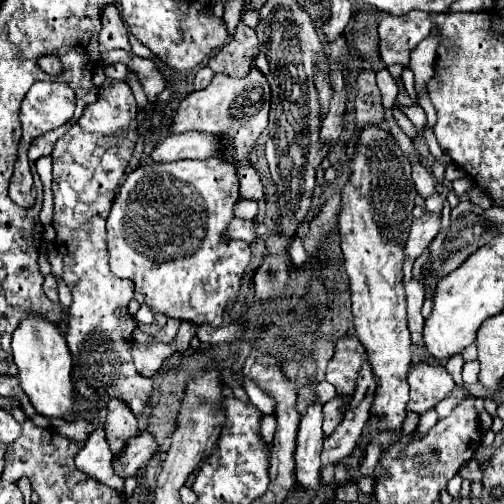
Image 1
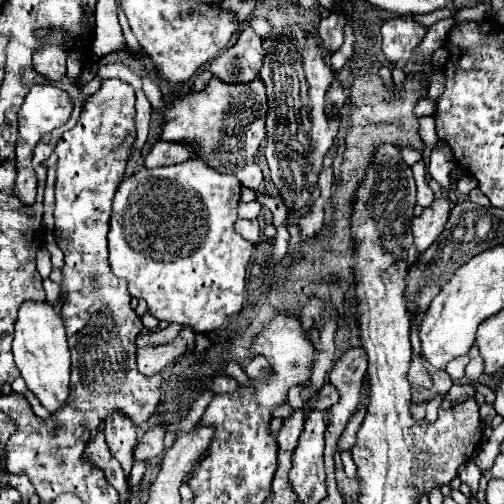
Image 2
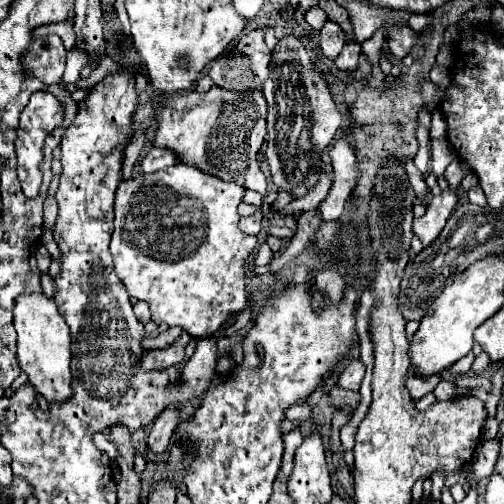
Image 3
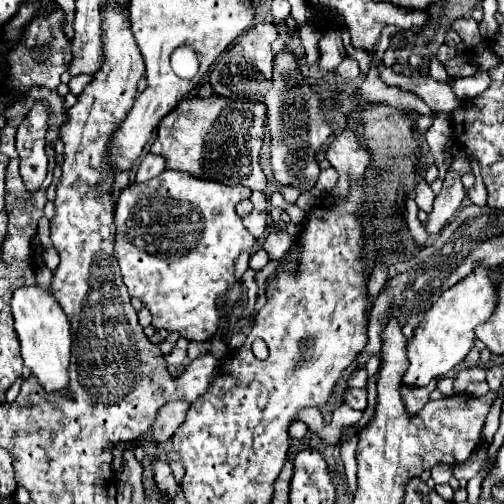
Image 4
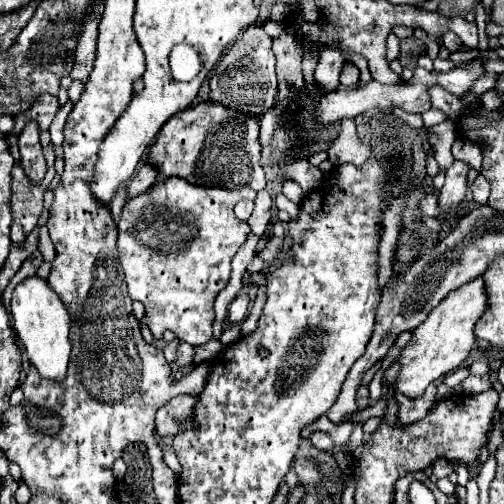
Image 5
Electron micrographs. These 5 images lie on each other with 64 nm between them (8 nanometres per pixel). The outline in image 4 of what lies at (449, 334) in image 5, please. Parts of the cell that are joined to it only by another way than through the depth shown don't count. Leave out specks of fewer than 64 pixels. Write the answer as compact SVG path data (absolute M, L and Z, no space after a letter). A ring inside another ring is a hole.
M476 268L476 272L470 272L432 304L422 324L414 330L414 336L408 340L410 366L402 378L404 384L426 386L430 380L448 374L472 350L474 328L484 324L498 304L498 284L490 278L494 270L498 268Z

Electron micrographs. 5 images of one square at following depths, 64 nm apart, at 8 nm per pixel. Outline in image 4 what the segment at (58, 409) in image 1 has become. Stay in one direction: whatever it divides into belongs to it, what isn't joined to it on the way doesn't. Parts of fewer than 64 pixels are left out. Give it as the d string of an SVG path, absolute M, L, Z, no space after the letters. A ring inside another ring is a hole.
M40 286L20 288L12 296L12 316L14 316L14 330L20 338L20 354L24 366L36 376L40 386L52 392L68 392L68 364L70 364L70 348L72 348L72 334L70 322L62 312L60 304L54 296Z

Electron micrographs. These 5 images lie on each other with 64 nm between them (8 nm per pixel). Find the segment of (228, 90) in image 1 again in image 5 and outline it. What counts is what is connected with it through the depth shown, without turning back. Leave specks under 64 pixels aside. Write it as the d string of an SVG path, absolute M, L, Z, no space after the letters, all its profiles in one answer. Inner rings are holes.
M198 102L176 112L158 132L154 146L150 148L148 162L156 164L158 178L168 176L186 178L192 184L242 188L248 186L256 192L264 190L264 170L260 166L260 118L244 114L236 108L224 108L222 104Z

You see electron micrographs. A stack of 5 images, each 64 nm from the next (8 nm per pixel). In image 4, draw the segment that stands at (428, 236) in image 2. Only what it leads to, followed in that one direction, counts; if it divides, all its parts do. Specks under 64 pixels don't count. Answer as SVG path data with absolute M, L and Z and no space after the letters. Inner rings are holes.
M446 174L442 192L436 196L432 212L428 214L428 222L424 224L424 230L428 232L428 236L436 236L442 232L446 222L462 206L464 196L466 196L466 192L464 192L464 186L460 182L460 176L458 174Z

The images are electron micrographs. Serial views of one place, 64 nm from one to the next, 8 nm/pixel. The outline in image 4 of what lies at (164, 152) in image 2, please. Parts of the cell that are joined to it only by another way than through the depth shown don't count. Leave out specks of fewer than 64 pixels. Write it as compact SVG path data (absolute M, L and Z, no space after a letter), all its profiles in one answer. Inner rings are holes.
M148 152L144 156L144 160L140 162L140 168L136 172L136 182L146 182L146 180L152 180L154 176L158 176L160 172L164 172L164 160L160 160L160 156Z

